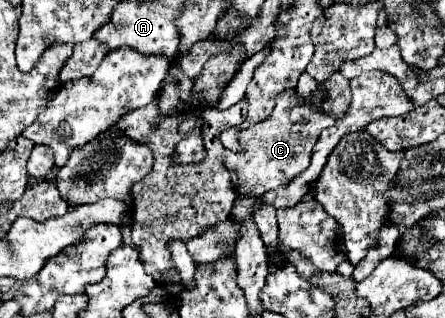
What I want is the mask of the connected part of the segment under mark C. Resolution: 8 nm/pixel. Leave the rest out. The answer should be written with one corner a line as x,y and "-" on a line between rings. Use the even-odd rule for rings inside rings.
292,90
286,94
278,94
270,118
240,132
238,142
244,150
224,150
224,166
230,172
234,192
250,194
256,198
268,190
288,186
298,174
308,168
314,144
318,142
322,130
326,130
328,126
334,126
334,118
318,110
306,110
304,106
298,106
298,102
294,102

